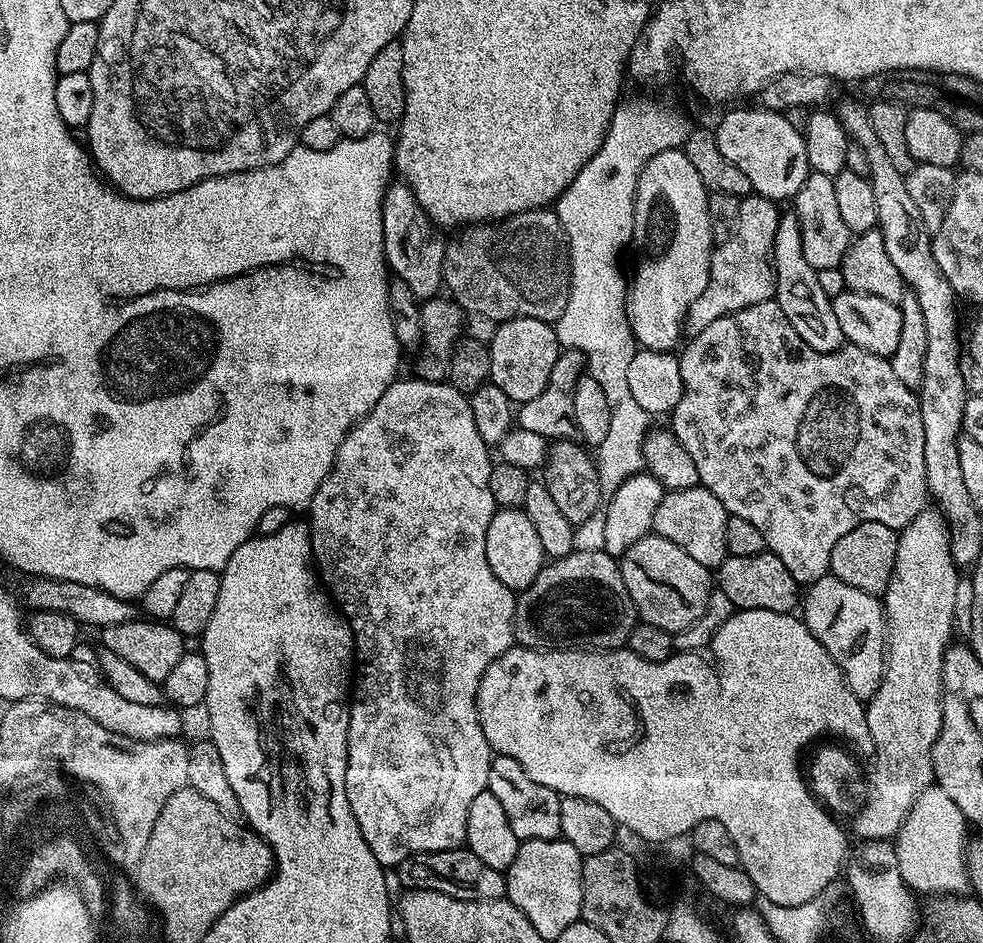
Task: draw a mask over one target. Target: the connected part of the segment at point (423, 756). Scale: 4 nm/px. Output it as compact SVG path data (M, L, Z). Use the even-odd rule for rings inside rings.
M397 378L388 387L386 394L382 394L382 398L376 403L374 410L362 417L350 429L348 436L342 442L342 446L336 455L336 461L330 470L330 474L324 479L322 486L318 486L318 490L314 494L310 505L310 513L312 512L312 520L310 519L312 559L315 567L318 569L318 576L322 581L323 587L330 593L331 599L334 601L337 609L339 609L344 619L352 627L352 635L354 637L354 687L350 692L346 798L350 798L350 810L354 810L354 818L358 819L359 829L367 845L370 846L370 850L373 851L379 864L385 868L391 868L391 866L392 868L399 867L401 863L409 860L417 853L444 852L452 848L461 847L465 843L466 819L469 818L470 814L470 802L474 802L474 798L478 798L478 794L482 794L487 789L490 762L494 755L492 748L486 742L486 734L482 734L482 726L476 713L476 691L480 685L482 674L488 669L490 662L494 662L503 652L507 652L509 648L513 647L514 633L512 623L514 622L514 614L516 613L517 598L517 593L506 586L502 586L502 582L498 582L498 578L494 578L494 570L490 570L490 562L486 562L486 530L490 526L490 518L498 510L498 505L494 502L494 494L490 494L490 486L488 485L494 460L493 457L488 457L488 452L490 452L489 444L482 438L482 434L478 434L478 426L474 426L474 410L472 409L471 399L465 393L458 391L450 382L437 382L427 378L415 379L404 380L404 378Z

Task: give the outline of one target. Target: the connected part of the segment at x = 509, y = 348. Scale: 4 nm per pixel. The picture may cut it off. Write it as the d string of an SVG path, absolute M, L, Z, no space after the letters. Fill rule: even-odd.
M515 316L513 320L497 323L495 328L492 340L487 341L491 383L517 405L538 398L538 394L546 390L546 382L550 382L550 370L554 370L554 362L558 362L562 351L555 327L538 318Z

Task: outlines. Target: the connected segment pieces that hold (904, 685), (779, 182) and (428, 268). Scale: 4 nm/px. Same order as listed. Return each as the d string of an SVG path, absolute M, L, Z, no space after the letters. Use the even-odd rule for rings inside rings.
M925 507L905 528L899 529L898 558L894 558L894 574L882 597L886 637L884 677L866 704L866 722L870 726L871 751L876 751L876 769L863 797L864 809L855 813L856 821L852 824L853 830L864 836L860 838L868 842L891 841L918 796L934 784L932 751L942 730L942 668L944 655L953 639L952 619L956 616L956 595L960 592L960 576L956 572L959 572L958 566L950 554L948 521L935 507Z
M753 106L753 108L736 108L728 112L720 120L720 125L715 125L716 141L718 150L728 161L734 162L746 178L750 178L752 192L757 196L765 196L767 200L783 202L791 201L802 190L802 182L806 182L810 171L808 159L806 158L806 142L801 129L795 128L788 121L787 115L783 112L771 112L768 108Z
M403 182L389 183L384 189L382 202L382 230L384 231L384 258L394 273L395 279L406 282L414 290L417 300L423 302L441 295L444 288L445 241L440 241L441 233L437 225L426 214L414 198L414 194Z

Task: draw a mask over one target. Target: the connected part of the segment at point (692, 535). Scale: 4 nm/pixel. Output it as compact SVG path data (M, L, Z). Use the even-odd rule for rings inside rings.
M703 486L677 488L665 491L664 501L656 511L652 523L652 532L682 546L682 550L686 550L690 558L698 558L702 566L706 566L709 570L716 570L719 569L721 562L729 557L726 546L728 518L728 511L724 509L722 502L718 502L718 498L714 498L714 494L710 494L708 488Z

